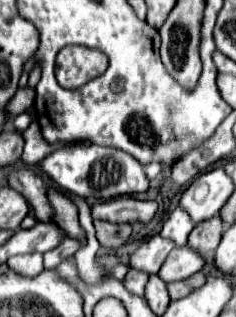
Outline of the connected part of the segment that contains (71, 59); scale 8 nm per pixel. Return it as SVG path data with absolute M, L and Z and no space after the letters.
M71 45L63 47L57 55L55 63L55 75L61 87L77 89L79 85L85 85L87 81L103 75L107 69L107 57L89 47Z

